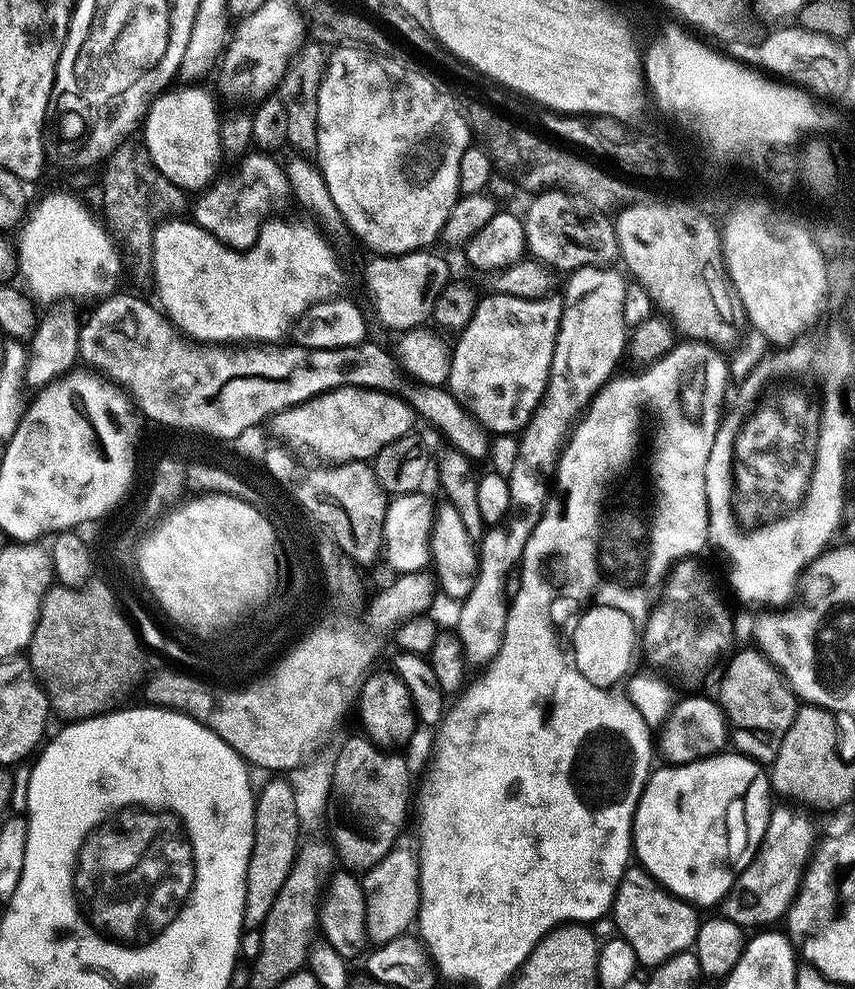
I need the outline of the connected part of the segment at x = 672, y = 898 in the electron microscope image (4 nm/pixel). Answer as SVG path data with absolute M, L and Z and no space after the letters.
M630 866L624 871L610 909L611 919L616 919L618 936L633 947L637 961L647 966L666 962L674 954L687 952L695 945L702 923L701 917L696 915L698 912L693 905L668 892L639 866Z

